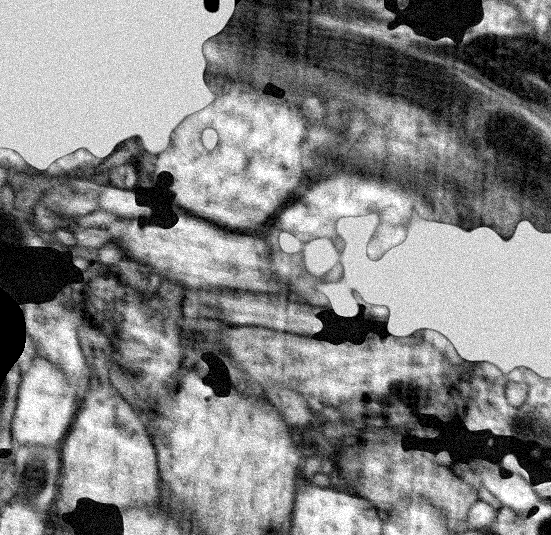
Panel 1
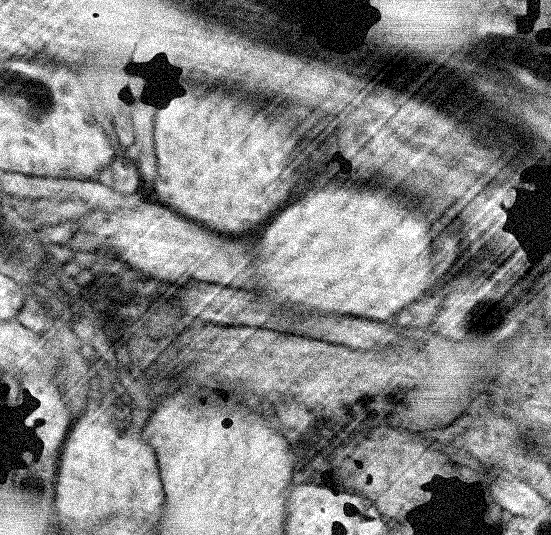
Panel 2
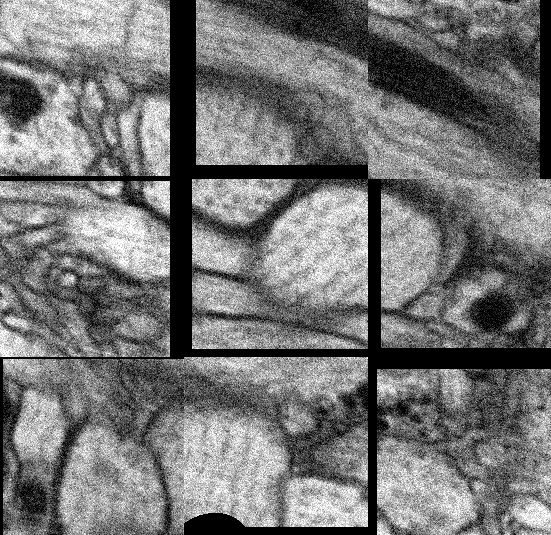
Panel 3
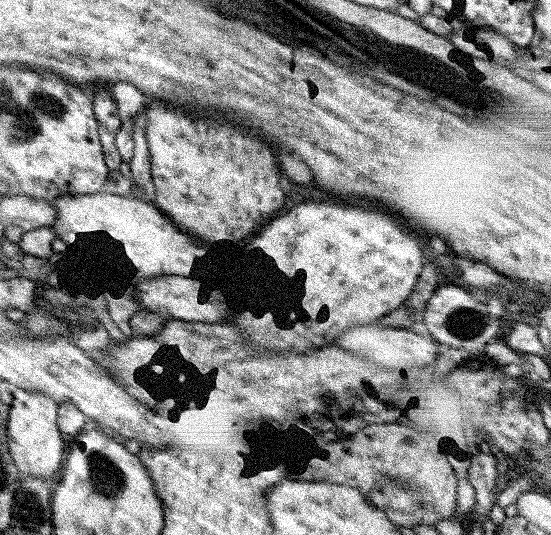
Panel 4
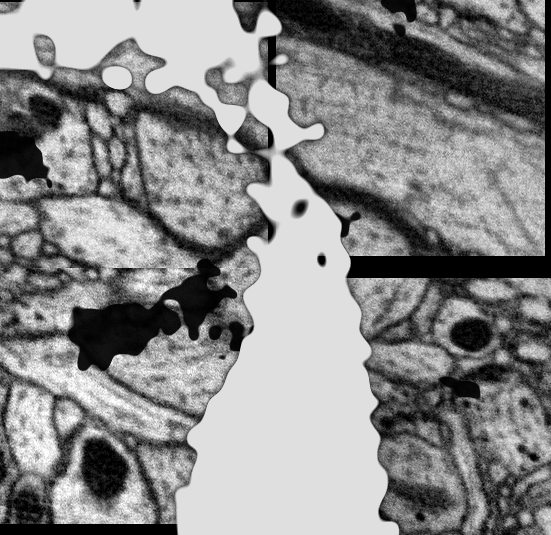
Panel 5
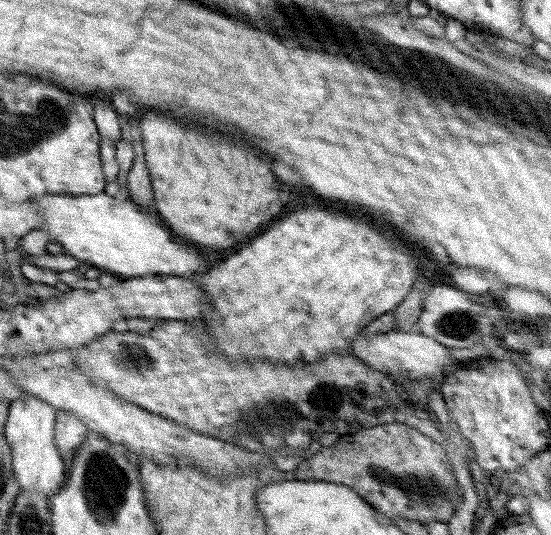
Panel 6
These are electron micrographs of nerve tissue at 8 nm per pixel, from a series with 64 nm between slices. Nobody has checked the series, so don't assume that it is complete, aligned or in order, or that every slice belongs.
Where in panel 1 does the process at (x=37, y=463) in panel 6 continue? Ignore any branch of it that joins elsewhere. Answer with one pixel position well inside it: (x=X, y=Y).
(x=47, y=400)

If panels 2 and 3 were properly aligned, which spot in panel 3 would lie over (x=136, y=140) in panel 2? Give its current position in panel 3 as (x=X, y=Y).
(x=122, y=138)

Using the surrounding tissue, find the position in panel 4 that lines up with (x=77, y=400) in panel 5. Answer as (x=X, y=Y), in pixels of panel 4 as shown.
(x=79, y=412)

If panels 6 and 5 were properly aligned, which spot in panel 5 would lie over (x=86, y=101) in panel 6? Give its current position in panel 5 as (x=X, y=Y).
(x=78, y=102)

